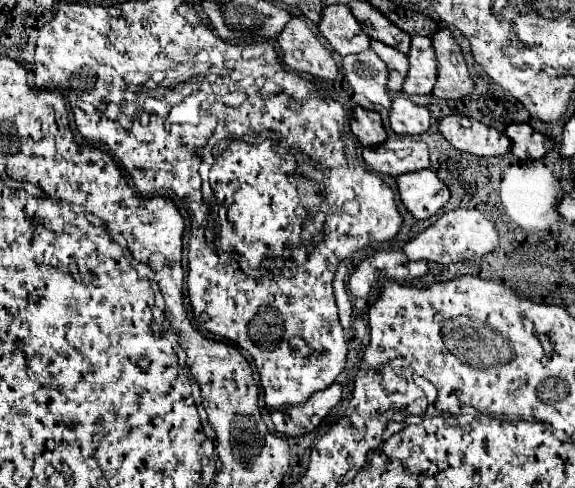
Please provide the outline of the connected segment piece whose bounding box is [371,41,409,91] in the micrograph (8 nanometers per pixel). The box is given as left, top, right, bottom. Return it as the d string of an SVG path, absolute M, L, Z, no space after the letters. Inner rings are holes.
M373 41L371 49L387 63L389 69L389 89L391 91L401 91L405 77L407 77L407 69L409 69L409 59L407 55L403 55L401 51L395 51L393 47L387 47L385 43Z

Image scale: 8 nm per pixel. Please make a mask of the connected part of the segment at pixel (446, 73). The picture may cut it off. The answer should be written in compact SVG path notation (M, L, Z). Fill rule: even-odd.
M441 29L431 39L435 41L435 51L439 59L439 75L437 75L433 95L445 101L467 97L473 91L475 83L469 77L463 51L455 41L453 33L449 29Z

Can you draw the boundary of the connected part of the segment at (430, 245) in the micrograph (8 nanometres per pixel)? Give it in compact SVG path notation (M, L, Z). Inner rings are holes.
M455 209L441 215L429 229L411 239L403 251L411 261L435 261L439 265L463 263L483 259L487 253L493 253L499 247L499 231L493 221L489 221L483 213L475 209Z

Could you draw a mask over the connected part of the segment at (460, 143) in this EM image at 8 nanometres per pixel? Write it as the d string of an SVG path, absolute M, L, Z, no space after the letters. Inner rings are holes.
M447 115L439 121L441 135L459 151L481 155L481 157L501 157L511 151L511 139L477 121L463 115Z

